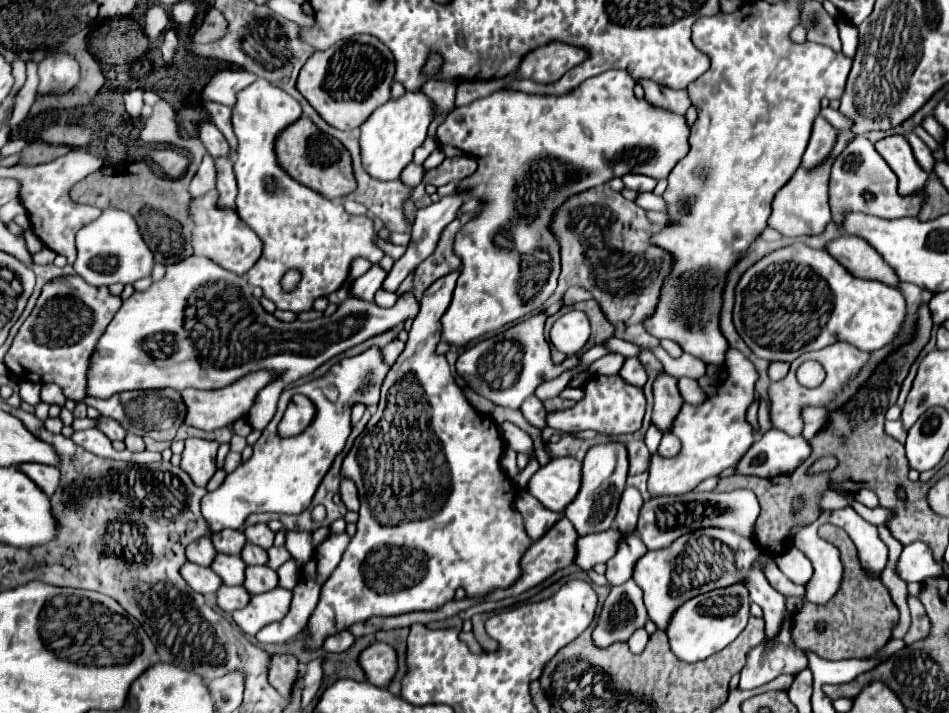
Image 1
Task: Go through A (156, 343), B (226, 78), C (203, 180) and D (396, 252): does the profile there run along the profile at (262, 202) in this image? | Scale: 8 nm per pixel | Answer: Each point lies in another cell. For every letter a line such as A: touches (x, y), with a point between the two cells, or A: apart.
A: touches (248, 282)
B: touches (243, 89)
C: apart
D: touches (378, 245)

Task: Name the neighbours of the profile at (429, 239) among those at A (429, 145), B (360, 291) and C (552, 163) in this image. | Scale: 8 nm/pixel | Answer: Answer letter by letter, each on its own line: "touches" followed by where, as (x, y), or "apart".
A: apart
B: touches (383, 281)
C: touches (465, 189)

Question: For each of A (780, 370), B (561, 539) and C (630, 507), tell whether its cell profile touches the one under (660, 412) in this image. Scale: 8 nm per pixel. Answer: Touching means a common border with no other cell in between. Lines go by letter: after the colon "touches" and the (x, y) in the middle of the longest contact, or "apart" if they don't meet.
A: apart
B: apart
C: apart

